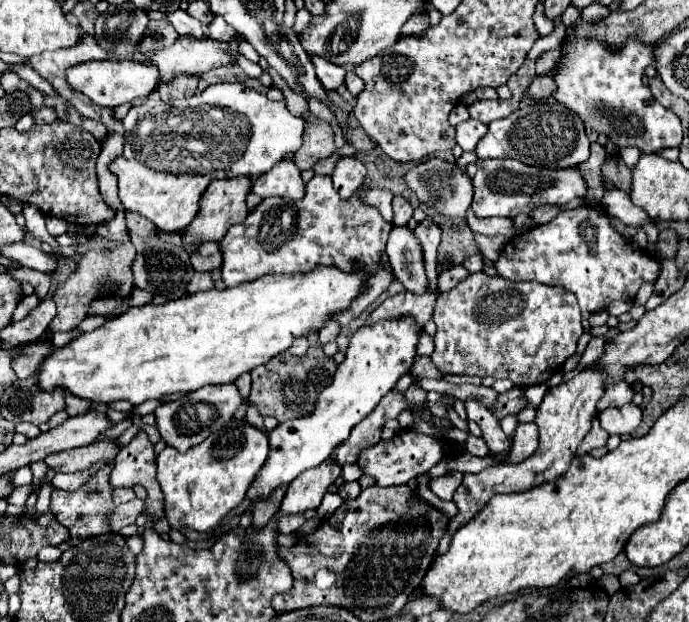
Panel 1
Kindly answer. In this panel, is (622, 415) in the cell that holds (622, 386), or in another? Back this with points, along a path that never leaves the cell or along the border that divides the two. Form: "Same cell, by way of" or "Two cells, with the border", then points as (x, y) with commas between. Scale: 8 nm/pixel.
Two cells, with the border (599, 411), (605, 410), (609, 407), (624, 406), (624, 404), (629, 404), (630, 402), (633, 402)

